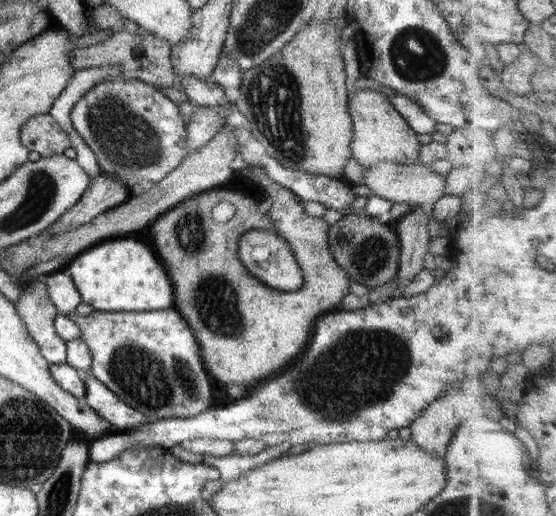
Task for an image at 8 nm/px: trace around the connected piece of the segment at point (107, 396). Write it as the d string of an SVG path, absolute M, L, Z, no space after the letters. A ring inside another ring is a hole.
M88 374L84 378L86 394L83 402L93 409L102 419L108 421L120 431L136 428L141 424L149 423L146 415L138 412L126 402L122 402L101 380Z

